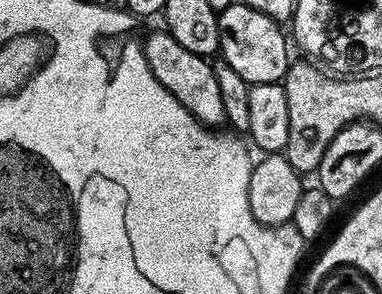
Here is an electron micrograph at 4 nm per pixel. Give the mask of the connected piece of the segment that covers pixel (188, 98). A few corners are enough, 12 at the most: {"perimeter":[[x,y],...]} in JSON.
{"perimeter":[[166,28],[142,38],[149,71],[208,127],[226,122],[214,64]]}

